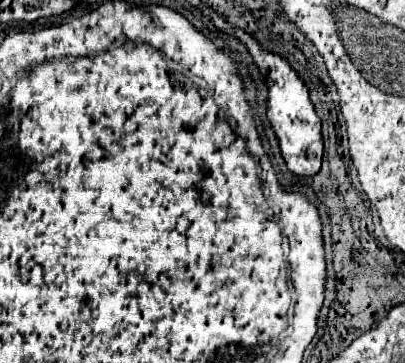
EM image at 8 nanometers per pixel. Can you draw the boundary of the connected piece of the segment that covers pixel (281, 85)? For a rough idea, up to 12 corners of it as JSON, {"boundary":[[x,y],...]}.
{"boundary":[[231,28],[267,82],[267,120],[287,168],[311,178],[323,138],[307,86]]}

